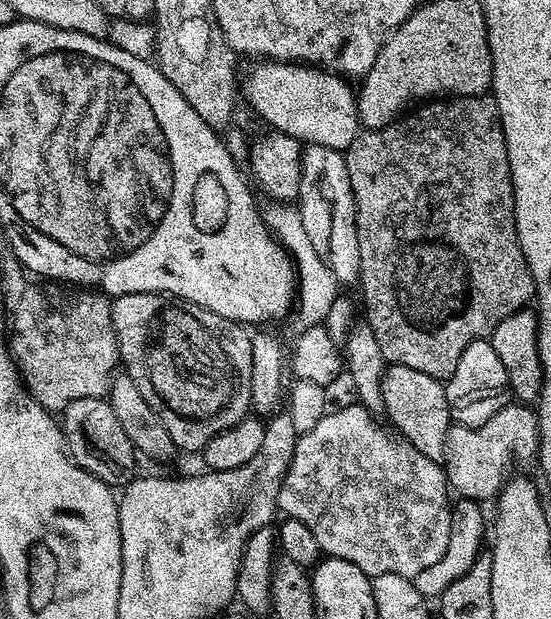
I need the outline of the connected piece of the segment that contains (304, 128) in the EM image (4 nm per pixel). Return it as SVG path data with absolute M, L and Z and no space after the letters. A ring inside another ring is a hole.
M259 60L250 77L243 76L240 93L267 121L271 130L286 133L301 143L345 151L360 132L356 89L347 78L323 69L288 61Z

